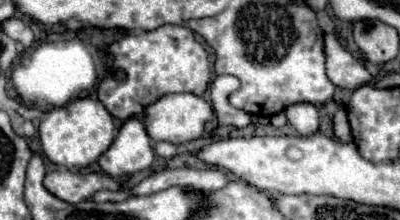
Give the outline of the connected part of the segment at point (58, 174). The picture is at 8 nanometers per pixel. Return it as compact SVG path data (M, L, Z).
M59 168L45 174L45 188L61 200L77 204L81 200L87 200L89 194L95 194L99 190L119 190L119 184L107 174L97 172L79 174L67 168Z

